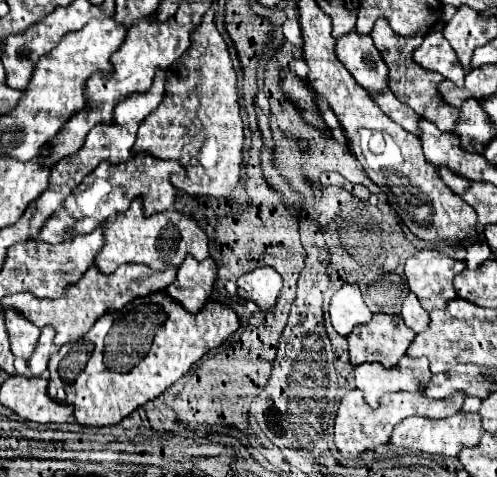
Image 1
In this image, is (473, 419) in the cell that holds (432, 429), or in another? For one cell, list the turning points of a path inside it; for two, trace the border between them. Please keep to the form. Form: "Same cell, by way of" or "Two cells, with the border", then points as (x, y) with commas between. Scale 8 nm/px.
Same cell, by way of (455, 435)

